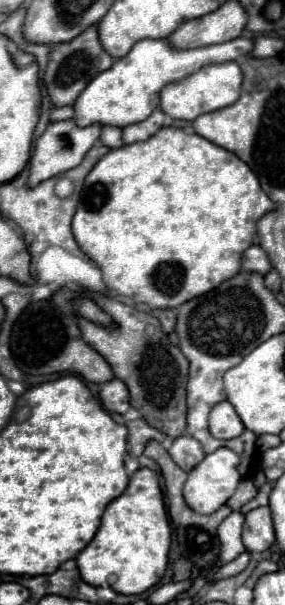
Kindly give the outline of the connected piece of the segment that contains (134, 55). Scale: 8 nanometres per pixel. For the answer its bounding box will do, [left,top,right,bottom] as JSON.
[73,38,253,128]

